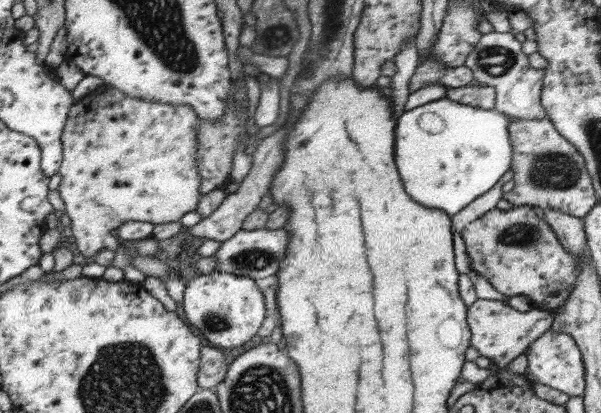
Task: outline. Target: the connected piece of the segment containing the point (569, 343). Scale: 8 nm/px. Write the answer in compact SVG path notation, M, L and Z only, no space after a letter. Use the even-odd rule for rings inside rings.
M548 328L533 339L523 353L526 353L527 366L522 375L531 384L540 383L540 385L558 389L567 396L581 397L584 389L583 360L572 337Z

